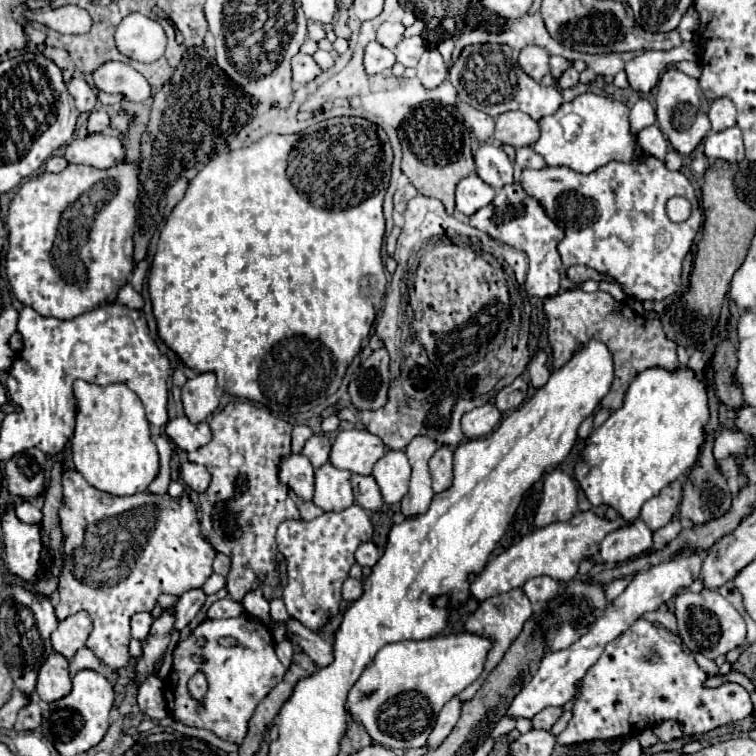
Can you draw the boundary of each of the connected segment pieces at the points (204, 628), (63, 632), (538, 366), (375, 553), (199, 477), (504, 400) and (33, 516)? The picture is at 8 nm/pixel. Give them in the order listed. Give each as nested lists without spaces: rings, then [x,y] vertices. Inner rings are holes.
[[[247,614],[239,618],[227,618],[227,620],[205,620],[191,632],[187,640],[179,642],[173,650],[173,670],[165,680],[167,710],[173,718],[181,720],[183,724],[205,728],[215,736],[239,746],[247,734],[247,724],[255,712],[255,706],[269,694],[273,686],[277,686],[283,680],[283,674],[285,674],[285,666],[275,656],[275,640],[267,626],[255,622]],[[197,636],[205,638],[205,646],[195,644]],[[221,636],[233,636],[237,644],[229,648],[219,646],[217,640]],[[193,654],[199,654],[205,660],[193,662],[191,660]],[[197,670],[203,670],[209,682],[209,690],[201,702],[203,706],[195,702],[195,698],[189,694],[187,688],[189,678]]]
[[[77,612],[59,622],[57,630],[51,634],[51,644],[55,652],[63,654],[65,658],[73,658],[75,652],[85,646],[91,630],[93,630],[91,616]]]
[[[537,352],[535,358],[529,362],[527,366],[529,370],[529,378],[531,378],[531,384],[535,388],[541,388],[547,384],[547,378],[551,374],[551,366],[549,366],[549,358],[545,352]]]
[[[373,542],[361,544],[361,546],[357,548],[357,552],[355,552],[355,560],[357,560],[357,564],[361,564],[361,566],[375,566],[375,562],[379,560],[379,556],[381,556],[381,552],[377,550],[377,546],[375,546]]]
[[[183,462],[181,476],[189,484],[189,488],[195,492],[205,492],[211,482],[211,474],[207,472],[207,468],[195,462]]]
[[[517,378],[513,384],[505,386],[497,396],[495,396],[495,406],[505,414],[515,408],[519,408],[529,392],[529,384],[523,382],[523,378]]]
[[[23,500],[23,502],[17,506],[17,518],[19,518],[21,522],[35,524],[35,522],[39,522],[39,520],[43,518],[43,514],[41,514],[39,504],[35,504],[35,502],[31,502],[31,500]]]

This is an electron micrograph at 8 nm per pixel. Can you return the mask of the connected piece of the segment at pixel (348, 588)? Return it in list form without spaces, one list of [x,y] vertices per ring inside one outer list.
[[[347,578],[343,584],[343,600],[355,602],[363,594],[363,582],[357,578]]]

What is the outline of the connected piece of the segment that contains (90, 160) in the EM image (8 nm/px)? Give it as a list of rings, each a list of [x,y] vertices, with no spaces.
[[[87,134],[85,138],[75,138],[65,150],[67,162],[93,168],[111,168],[123,158],[125,148],[121,140],[111,134]]]

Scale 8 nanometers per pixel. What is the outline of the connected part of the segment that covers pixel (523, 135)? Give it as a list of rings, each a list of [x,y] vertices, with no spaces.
[[[519,110],[505,112],[495,122],[495,140],[499,144],[511,144],[515,148],[533,146],[539,134],[539,124]]]

